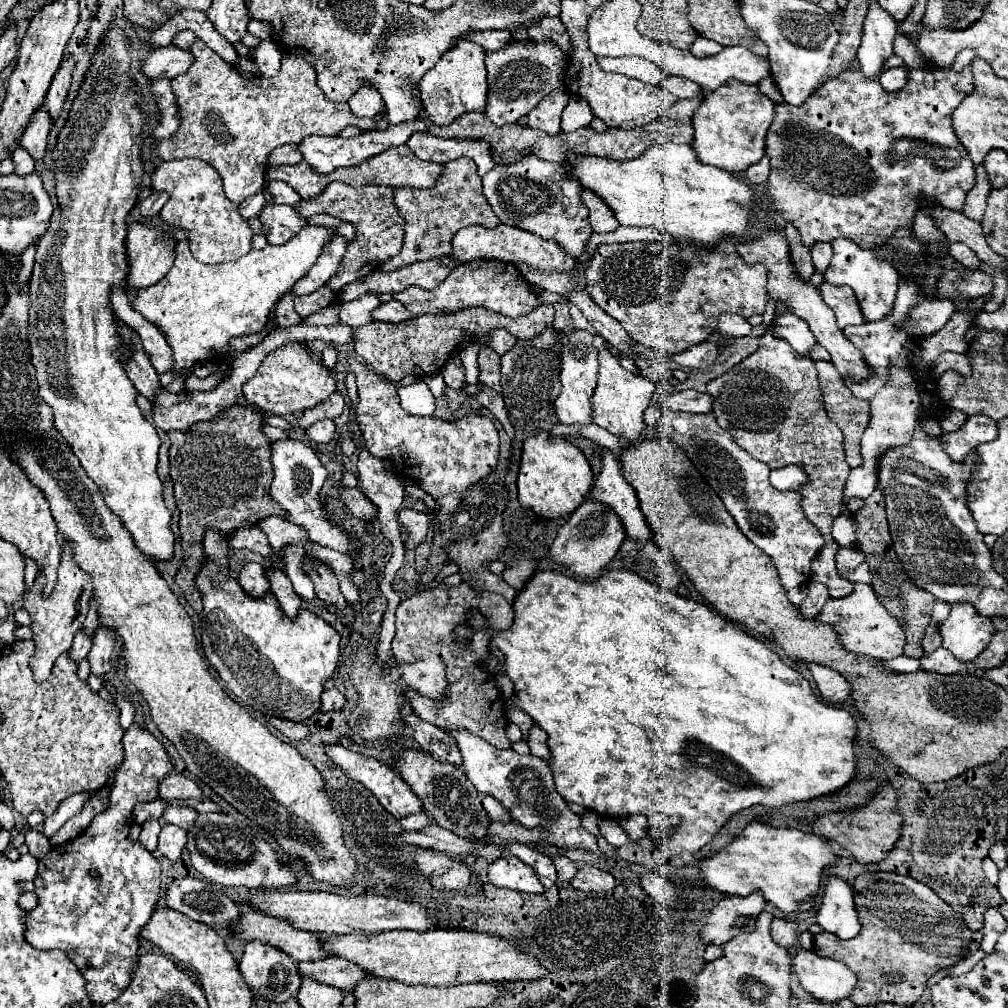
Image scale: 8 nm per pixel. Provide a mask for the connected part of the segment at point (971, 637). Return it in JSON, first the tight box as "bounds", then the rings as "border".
{"bounds":[939,602,991,660],"border":[[[957,602],[951,606],[949,618],[939,626],[943,648],[947,648],[957,660],[975,660],[987,640],[991,640],[991,618],[983,618],[975,612],[973,604]]]}

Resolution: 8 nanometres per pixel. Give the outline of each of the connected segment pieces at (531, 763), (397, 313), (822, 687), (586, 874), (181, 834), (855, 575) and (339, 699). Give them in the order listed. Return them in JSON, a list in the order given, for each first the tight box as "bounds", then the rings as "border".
[{"bounds":[455,732,605,858],"border":[[[459,732],[455,740],[463,756],[465,776],[471,780],[477,792],[489,794],[495,800],[499,800],[503,808],[509,810],[515,822],[519,822],[521,826],[529,830],[545,828],[549,834],[547,842],[557,848],[579,848],[579,850],[587,850],[595,856],[605,858],[605,854],[597,846],[597,838],[581,826],[579,816],[573,814],[567,802],[555,792],[553,774],[547,762],[531,754],[521,756],[515,750],[499,750],[487,744],[483,738],[471,736],[469,732]]]},{"bounds":[375,300,413,322],"border":[[[397,300],[381,304],[375,310],[375,320],[381,320],[381,322],[405,322],[409,318],[413,318],[413,314]]]},{"bounds":[807,664,851,704],"border":[[[807,664],[809,672],[813,674],[813,680],[821,692],[821,696],[831,702],[831,704],[841,704],[849,698],[851,694],[851,684],[839,676],[835,670],[827,668],[827,666],[821,666],[821,664]]]},{"bounds":[571,866,615,892],"border":[[[583,866],[571,886],[583,892],[609,892],[615,888],[615,878],[597,866]]]},{"bounds":[157,824,187,862],"border":[[[165,824],[161,834],[159,834],[159,844],[157,844],[157,850],[171,862],[177,862],[183,854],[183,848],[185,848],[185,842],[187,842],[187,832],[183,828],[175,828],[175,826],[169,826]]]},{"bounds":[843,562,871,586],"border":[[[865,562],[859,568],[855,568],[851,574],[845,574],[843,578],[849,580],[849,582],[853,582],[853,584],[861,582],[861,584],[869,584],[871,586],[871,574],[869,574],[869,566]]]},{"bounds":[321,688,345,712],"border":[[[335,688],[325,690],[325,692],[321,694],[321,710],[323,710],[323,712],[339,710],[339,708],[343,708],[343,704],[345,704],[345,698],[343,698],[343,694],[341,694],[339,690],[335,690]]]}]

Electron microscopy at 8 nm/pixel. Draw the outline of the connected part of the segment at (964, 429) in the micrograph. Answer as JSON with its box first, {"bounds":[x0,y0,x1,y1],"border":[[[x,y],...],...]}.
{"bounds":[939,416,997,464],"border":[[[969,416],[967,422],[957,432],[943,434],[939,442],[953,462],[963,464],[967,452],[971,452],[975,444],[995,440],[995,436],[997,436],[997,424],[989,416]]]}

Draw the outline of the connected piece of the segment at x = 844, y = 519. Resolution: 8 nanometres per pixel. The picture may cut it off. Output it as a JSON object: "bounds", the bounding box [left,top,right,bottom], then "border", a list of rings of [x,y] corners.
{"bounds":[833,512,855,548],"border":[[[843,512],[833,522],[833,540],[841,548],[855,548],[855,522],[849,512]]]}

